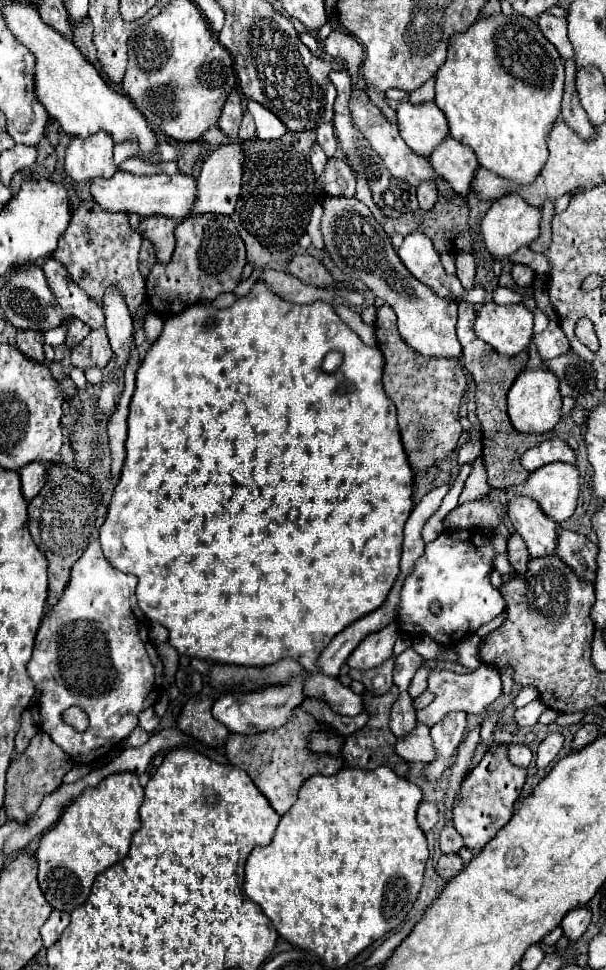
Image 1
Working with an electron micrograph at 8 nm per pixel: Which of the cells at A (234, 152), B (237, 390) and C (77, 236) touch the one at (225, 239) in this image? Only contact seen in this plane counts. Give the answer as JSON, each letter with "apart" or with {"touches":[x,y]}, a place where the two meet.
{"A":{"touches":[209,213]},"B":{"touches":[181,311]},"C":{"touches":[145,290]}}

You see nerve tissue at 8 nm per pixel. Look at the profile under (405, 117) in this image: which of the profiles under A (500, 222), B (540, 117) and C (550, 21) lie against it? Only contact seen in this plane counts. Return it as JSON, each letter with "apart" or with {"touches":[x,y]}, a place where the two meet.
{"A":"apart","B":{"touches":[444,115]},"C":"apart"}

